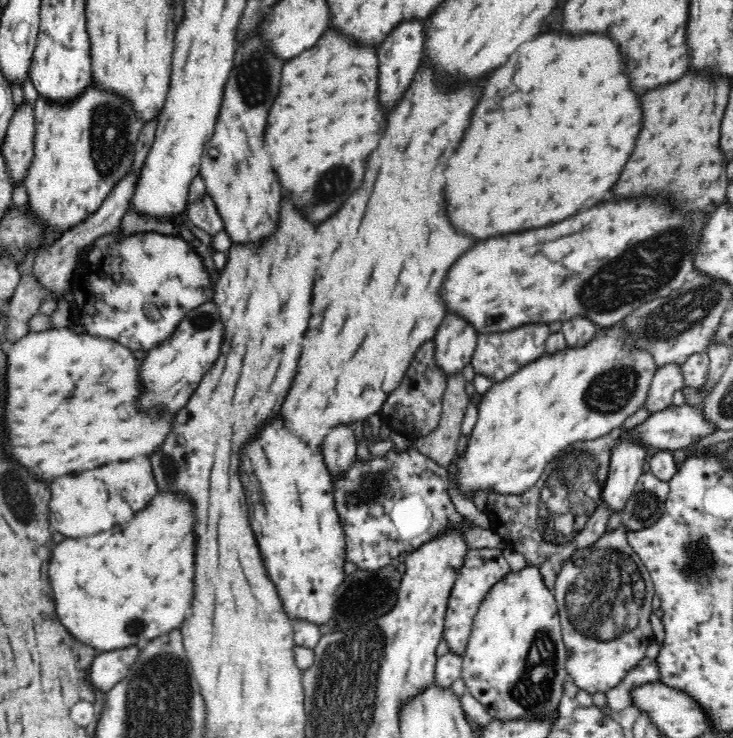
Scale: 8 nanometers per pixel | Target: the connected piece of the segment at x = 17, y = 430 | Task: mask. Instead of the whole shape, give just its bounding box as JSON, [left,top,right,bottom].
[6,327,172,482]

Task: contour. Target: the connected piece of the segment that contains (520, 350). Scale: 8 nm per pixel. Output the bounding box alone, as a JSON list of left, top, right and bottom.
[471,324,551,383]

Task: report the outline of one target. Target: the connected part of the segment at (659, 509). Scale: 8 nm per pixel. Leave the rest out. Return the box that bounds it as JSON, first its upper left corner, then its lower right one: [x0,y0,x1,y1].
[621,470,668,530]

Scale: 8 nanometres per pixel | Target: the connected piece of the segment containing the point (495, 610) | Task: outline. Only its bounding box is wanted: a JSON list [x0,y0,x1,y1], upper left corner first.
[461,565,570,719]

